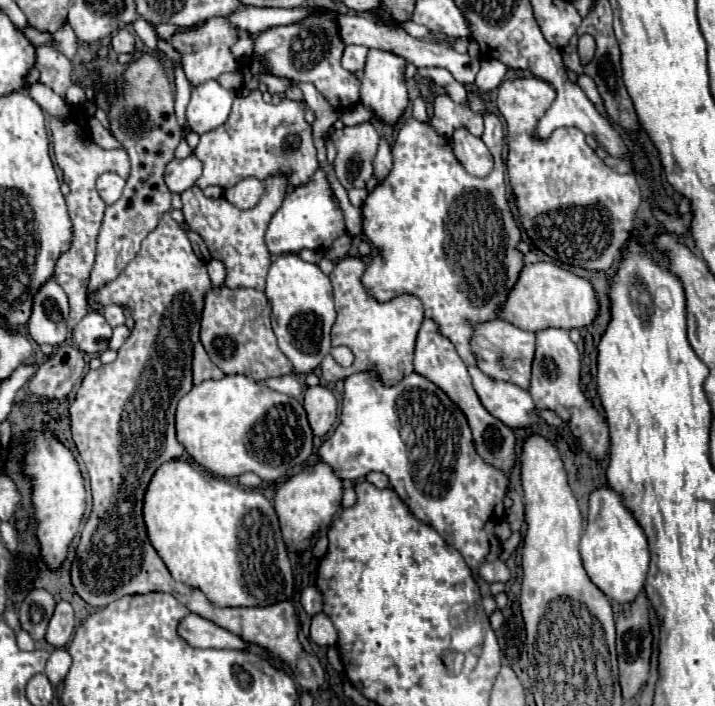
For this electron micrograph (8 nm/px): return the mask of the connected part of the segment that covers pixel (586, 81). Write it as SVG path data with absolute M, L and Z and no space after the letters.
M582 74L582 76L578 76L578 80L576 80L576 84L586 92L586 96L592 100L592 104L598 108L598 112L602 114L602 116L606 116L606 112L604 112L604 104L602 104L602 98L600 98L600 94L598 94L598 90L596 90L596 84L594 84L594 80L590 78L590 76L586 76L586 74Z

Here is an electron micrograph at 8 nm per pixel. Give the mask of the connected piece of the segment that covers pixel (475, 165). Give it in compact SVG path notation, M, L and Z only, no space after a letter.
M459 128L450 136L450 144L456 152L456 158L460 161L466 172L472 176L488 176L492 172L492 156L484 142L476 136L472 136L465 128Z

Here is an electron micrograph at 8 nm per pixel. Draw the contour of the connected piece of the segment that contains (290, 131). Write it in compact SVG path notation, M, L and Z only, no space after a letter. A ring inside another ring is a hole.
M254 90L246 98L236 98L232 106L232 114L228 122L224 122L220 128L214 128L212 132L206 132L200 136L200 144L196 146L194 154L204 162L204 172L198 178L198 186L220 186L220 188L230 188L232 184L238 184L242 178L258 178L266 180L270 176L286 176L288 180L288 190L294 190L302 184L306 184L314 172L318 170L318 160L316 160L316 148L312 142L310 134L310 124L304 120L304 104L286 100L282 98L278 104L266 104L260 90Z

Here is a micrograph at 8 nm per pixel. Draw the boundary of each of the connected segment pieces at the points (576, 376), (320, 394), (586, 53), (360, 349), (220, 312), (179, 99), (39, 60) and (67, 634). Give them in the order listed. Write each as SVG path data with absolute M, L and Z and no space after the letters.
M546 328L536 332L536 354L532 362L532 386L530 396L536 408L554 410L564 422L570 424L570 430L580 440L582 448L596 460L602 460L608 454L608 424L592 406L590 400L584 398L580 390L580 352L576 344L570 340L568 332L562 328Z
M310 386L304 392L304 410L308 414L308 422L314 436L324 436L336 420L338 402L330 388Z
M584 34L578 42L578 52L580 52L580 58L582 62L588 62L592 56L594 56L594 50L596 50L596 44L594 44L594 38Z
M347 256L336 262L330 274L338 312L336 324L332 326L332 346L348 346L354 354L354 364L350 368L342 368L332 356L326 356L320 370L328 382L338 382L348 378L350 374L374 370L384 386L392 386L414 372L414 346L420 324L424 320L424 310L416 296L398 296L386 304L378 304L376 300L372 300L360 280L364 268L366 264L361 258Z
M212 288L206 294L200 342L210 360L226 374L244 374L254 380L266 380L292 372L290 360L280 352L276 336L270 328L270 304L266 294L250 288Z
M172 64L174 70L174 84L176 84L176 118L183 132L184 122L186 122L186 106L190 100L190 82L184 76L184 70L180 64Z
M44 44L36 49L35 64L40 67L40 82L66 100L66 88L72 84L70 60L52 46Z
M58 602L56 610L52 614L52 620L48 622L48 630L46 630L46 642L54 648L64 648L74 634L76 628L76 616L74 616L74 608L70 606L70 602Z

